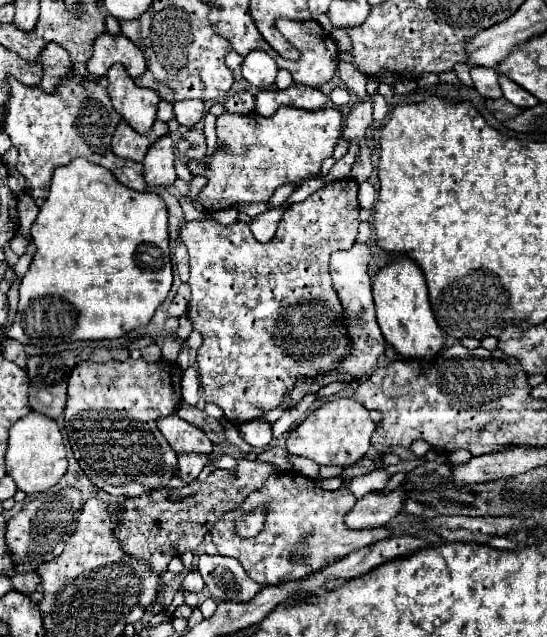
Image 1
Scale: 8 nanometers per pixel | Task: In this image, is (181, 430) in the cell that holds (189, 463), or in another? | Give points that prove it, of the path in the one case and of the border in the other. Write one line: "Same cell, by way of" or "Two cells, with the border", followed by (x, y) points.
Two cells, with the border (177, 454), (195, 452), (197, 453), (197, 455), (210, 456)

